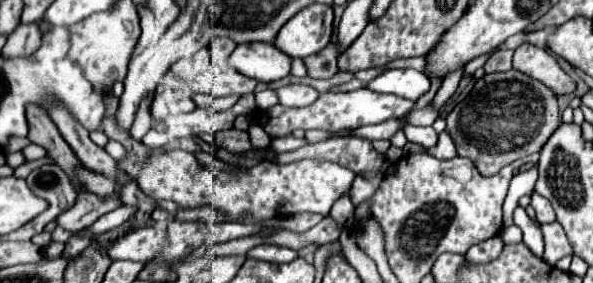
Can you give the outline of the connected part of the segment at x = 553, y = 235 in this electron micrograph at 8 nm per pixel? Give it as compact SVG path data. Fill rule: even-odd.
M558 222L546 224L542 226L544 232L544 242L546 242L546 262L550 262L552 266L564 258L564 256L572 256L572 246L562 230L562 226L558 226Z

